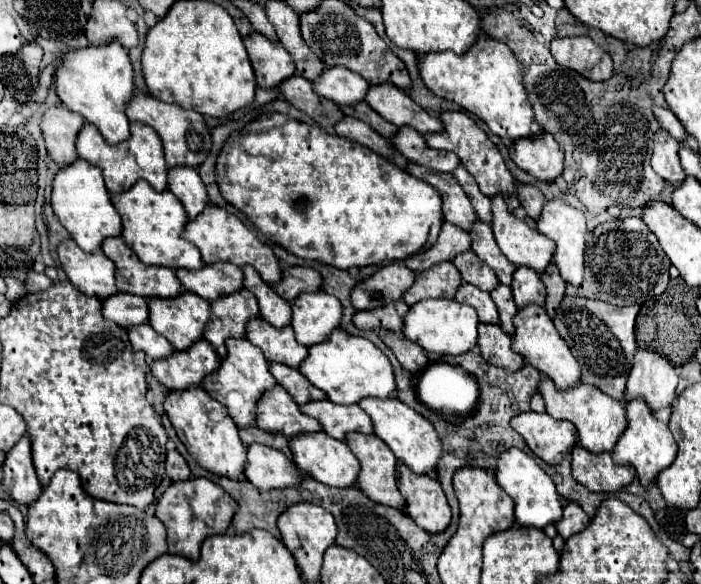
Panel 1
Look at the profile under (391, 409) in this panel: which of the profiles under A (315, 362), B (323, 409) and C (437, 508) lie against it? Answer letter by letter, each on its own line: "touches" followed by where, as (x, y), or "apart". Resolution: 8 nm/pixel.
A: touches (376, 397)
B: touches (368, 415)
C: touches (411, 469)

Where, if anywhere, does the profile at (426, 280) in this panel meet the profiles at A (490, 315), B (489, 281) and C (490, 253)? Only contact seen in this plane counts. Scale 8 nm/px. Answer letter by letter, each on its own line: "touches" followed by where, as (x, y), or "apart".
A: touches (457, 290)
B: touches (458, 270)
C: apart

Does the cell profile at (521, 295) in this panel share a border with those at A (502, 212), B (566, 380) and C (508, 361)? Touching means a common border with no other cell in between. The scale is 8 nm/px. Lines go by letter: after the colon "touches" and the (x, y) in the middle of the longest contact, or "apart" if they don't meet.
A: touches (530, 267)
B: touches (530, 304)
C: apart

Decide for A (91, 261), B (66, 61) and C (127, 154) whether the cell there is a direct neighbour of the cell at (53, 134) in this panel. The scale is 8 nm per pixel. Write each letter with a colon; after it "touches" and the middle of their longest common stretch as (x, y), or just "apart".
A: apart
B: touches (74, 112)
C: touches (75, 140)

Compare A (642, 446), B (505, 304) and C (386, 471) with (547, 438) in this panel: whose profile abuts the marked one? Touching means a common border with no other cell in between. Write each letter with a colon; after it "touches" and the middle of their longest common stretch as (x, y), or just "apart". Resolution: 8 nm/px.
A: apart
B: apart
C: apart

